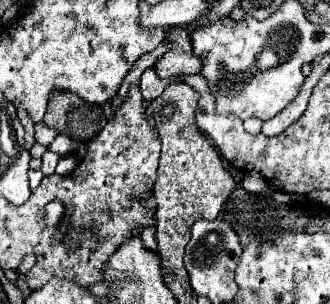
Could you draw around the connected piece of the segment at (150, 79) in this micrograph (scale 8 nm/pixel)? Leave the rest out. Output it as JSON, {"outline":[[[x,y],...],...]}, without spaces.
{"outline":[[[154,68],[144,70],[144,74],[142,74],[142,78],[140,78],[140,90],[142,90],[144,100],[154,100],[154,98],[158,98],[170,82],[172,82],[172,80],[162,80],[162,78],[158,78],[158,74],[154,72]]]}

